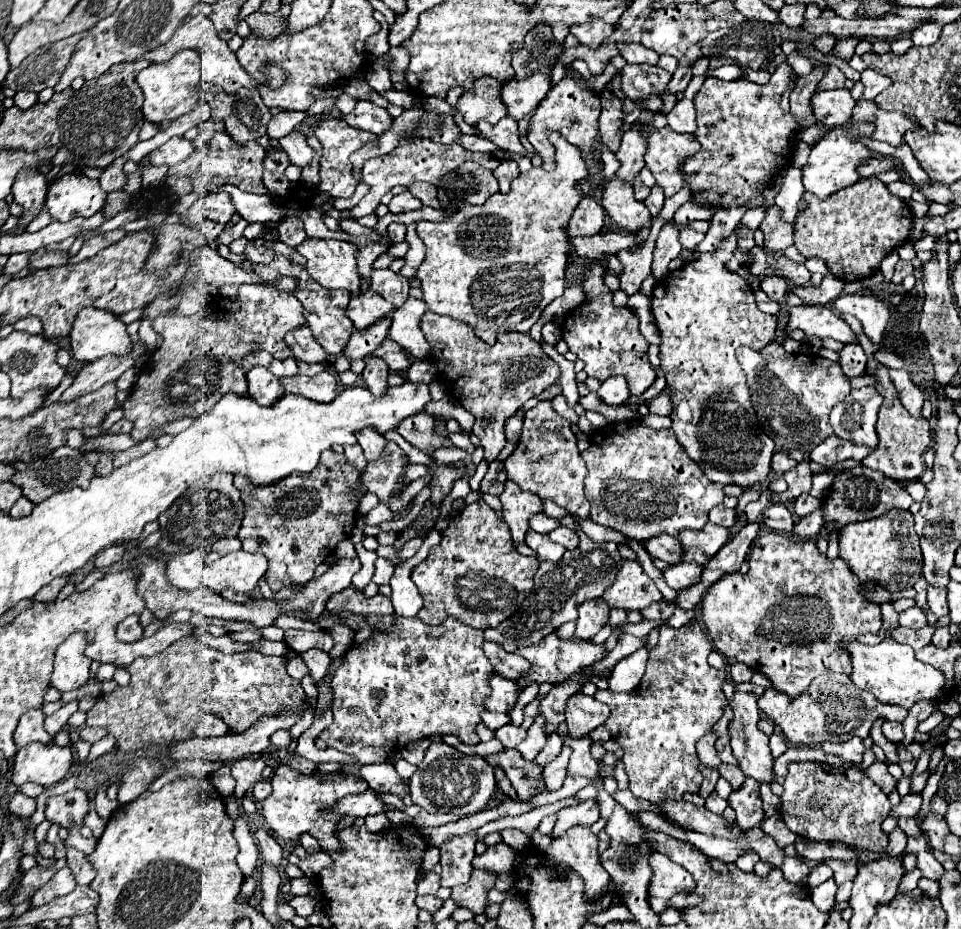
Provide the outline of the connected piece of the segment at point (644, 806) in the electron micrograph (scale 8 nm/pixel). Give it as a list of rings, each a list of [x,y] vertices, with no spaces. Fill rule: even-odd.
[[[629,789],[617,790],[613,794],[613,798],[629,812],[650,811],[654,814],[662,815],[662,812],[656,805],[646,800],[635,798]]]

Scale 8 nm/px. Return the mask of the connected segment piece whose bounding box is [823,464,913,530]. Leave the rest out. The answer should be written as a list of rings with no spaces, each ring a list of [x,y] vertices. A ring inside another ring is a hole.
[[[859,464],[859,466],[851,468],[851,470],[843,470],[837,476],[837,480],[835,480],[835,484],[831,488],[831,496],[827,494],[827,498],[823,502],[825,502],[825,506],[823,506],[825,522],[835,522],[837,530],[841,530],[843,526],[851,524],[851,522],[863,522],[863,520],[879,518],[885,512],[889,512],[893,506],[907,510],[913,504],[911,496],[903,488],[903,484],[899,484],[899,482],[893,484],[881,472],[865,468],[863,464]]]

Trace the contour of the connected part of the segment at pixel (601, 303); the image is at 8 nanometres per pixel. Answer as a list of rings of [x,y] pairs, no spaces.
[[[593,264],[583,282],[583,290],[589,294],[589,300],[565,314],[563,318],[563,340],[569,350],[585,362],[587,376],[597,380],[607,380],[609,376],[621,374],[629,382],[629,392],[633,396],[643,394],[657,378],[653,366],[647,360],[647,342],[639,334],[639,320],[629,308],[615,308],[611,304],[611,290],[603,284],[605,270],[601,264]]]

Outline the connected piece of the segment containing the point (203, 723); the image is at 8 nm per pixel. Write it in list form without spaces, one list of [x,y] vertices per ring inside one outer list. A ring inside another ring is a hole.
[[[205,714],[205,716],[199,720],[197,728],[195,728],[195,734],[197,734],[197,736],[203,736],[203,738],[223,736],[223,734],[227,734],[227,732],[229,732],[227,724],[225,724],[223,720],[219,720],[219,716],[211,716],[211,714]]]

